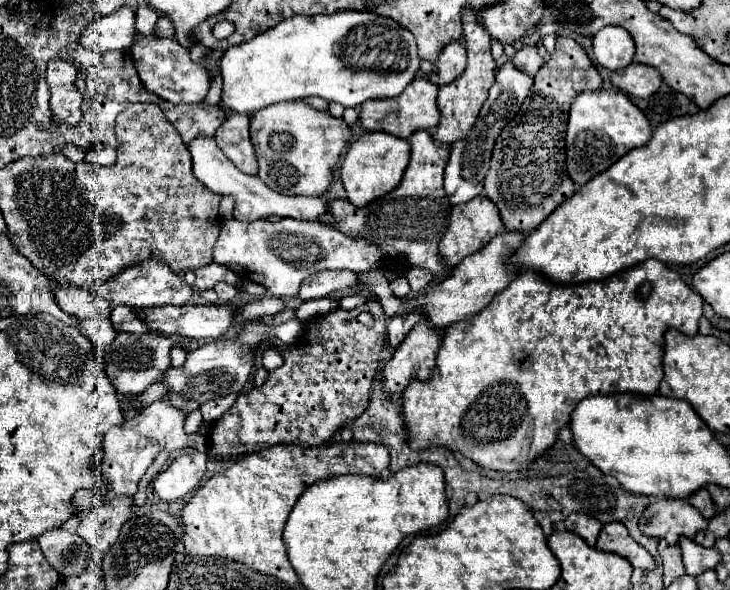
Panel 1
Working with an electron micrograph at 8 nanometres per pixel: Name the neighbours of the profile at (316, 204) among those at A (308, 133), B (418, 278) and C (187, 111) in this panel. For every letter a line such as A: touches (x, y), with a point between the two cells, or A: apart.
A: touches (285, 194)
B: apart
C: touches (200, 137)

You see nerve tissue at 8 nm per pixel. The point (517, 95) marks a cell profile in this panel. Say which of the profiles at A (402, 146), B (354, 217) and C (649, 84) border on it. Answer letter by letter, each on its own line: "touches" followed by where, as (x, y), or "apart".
A: apart
B: touches (444, 177)
C: apart

